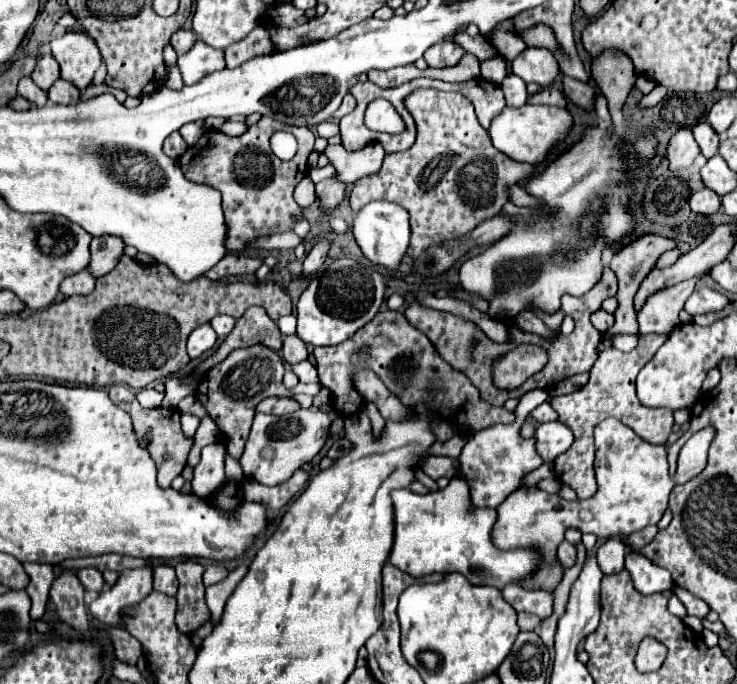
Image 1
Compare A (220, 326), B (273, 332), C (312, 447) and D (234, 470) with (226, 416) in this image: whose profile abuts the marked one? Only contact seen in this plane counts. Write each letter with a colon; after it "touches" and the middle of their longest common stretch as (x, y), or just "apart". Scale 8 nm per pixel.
A: apart
B: touches (224, 359)
C: touches (247, 435)
D: touches (232, 456)

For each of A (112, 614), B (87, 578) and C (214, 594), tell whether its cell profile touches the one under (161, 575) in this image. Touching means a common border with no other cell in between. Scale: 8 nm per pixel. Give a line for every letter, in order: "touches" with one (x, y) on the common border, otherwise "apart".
A: touches (153, 579)
B: apart
C: apart

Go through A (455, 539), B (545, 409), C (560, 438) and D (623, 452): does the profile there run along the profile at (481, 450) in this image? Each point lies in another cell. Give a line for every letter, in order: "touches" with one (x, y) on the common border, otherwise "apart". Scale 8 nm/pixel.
A: touches (468, 495)
B: touches (536, 406)
C: touches (537, 450)
D: touches (509, 495)

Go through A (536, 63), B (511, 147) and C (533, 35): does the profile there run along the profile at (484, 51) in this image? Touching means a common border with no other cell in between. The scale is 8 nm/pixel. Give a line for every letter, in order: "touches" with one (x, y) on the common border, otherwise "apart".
A: apart
B: apart
C: apart

